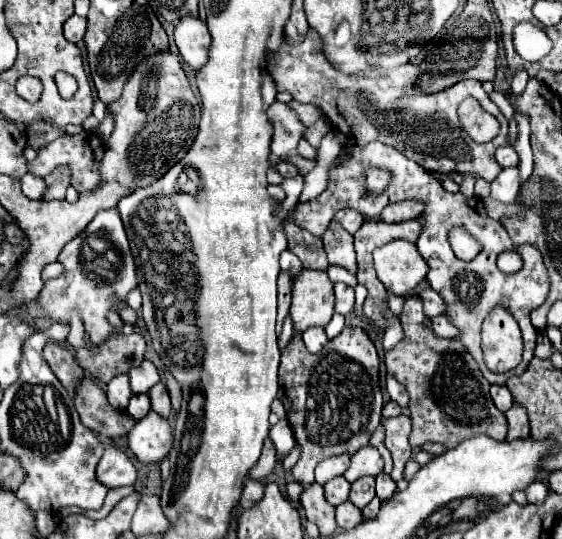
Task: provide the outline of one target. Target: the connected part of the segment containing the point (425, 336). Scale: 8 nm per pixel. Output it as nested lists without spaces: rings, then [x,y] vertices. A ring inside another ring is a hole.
[[[407,296],[399,320],[405,336],[393,350],[385,352],[385,366],[387,372],[395,374],[395,378],[407,386],[407,392],[411,396],[411,446],[441,442],[449,450],[459,442],[479,434],[487,434],[495,440],[505,440],[507,418],[495,408],[489,396],[491,384],[481,374],[465,344],[459,338],[435,336],[431,320],[423,312],[423,302],[417,296]]]

